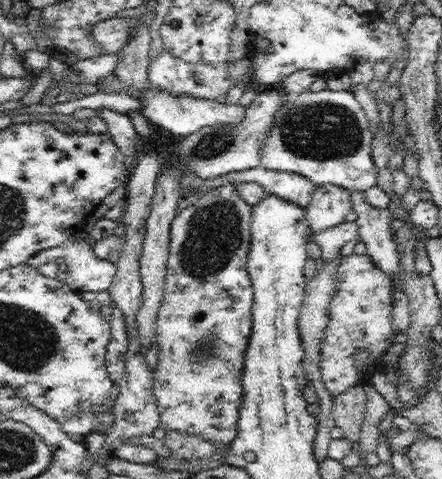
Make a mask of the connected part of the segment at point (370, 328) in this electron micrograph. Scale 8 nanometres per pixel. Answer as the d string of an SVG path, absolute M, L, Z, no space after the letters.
M368 253L351 255L343 258L343 278L339 284L339 293L331 304L331 321L325 330L321 342L321 359L319 362L324 382L333 396L342 394L348 388L359 383L360 376L374 367L374 362L388 349L392 336L391 314L395 294L393 278L372 262Z

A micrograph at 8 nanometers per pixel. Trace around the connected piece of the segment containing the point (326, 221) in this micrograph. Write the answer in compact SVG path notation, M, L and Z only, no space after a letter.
M332 183L317 186L311 202L304 208L310 231L331 228L353 216L353 193Z

